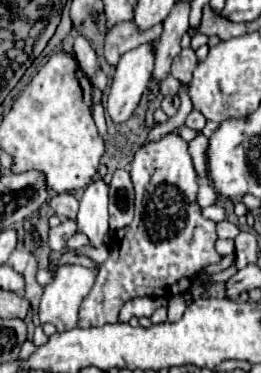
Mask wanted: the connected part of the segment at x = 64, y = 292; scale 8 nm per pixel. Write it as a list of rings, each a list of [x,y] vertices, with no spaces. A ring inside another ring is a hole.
[[[58,266],[54,280],[44,288],[40,300],[40,322],[54,324],[58,332],[76,328],[78,308],[92,288],[96,274],[84,266]]]

